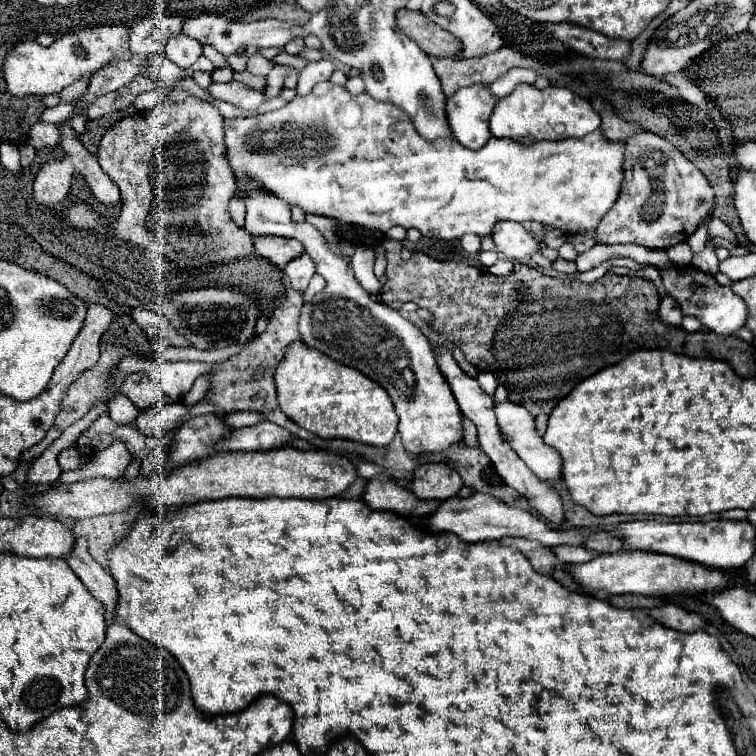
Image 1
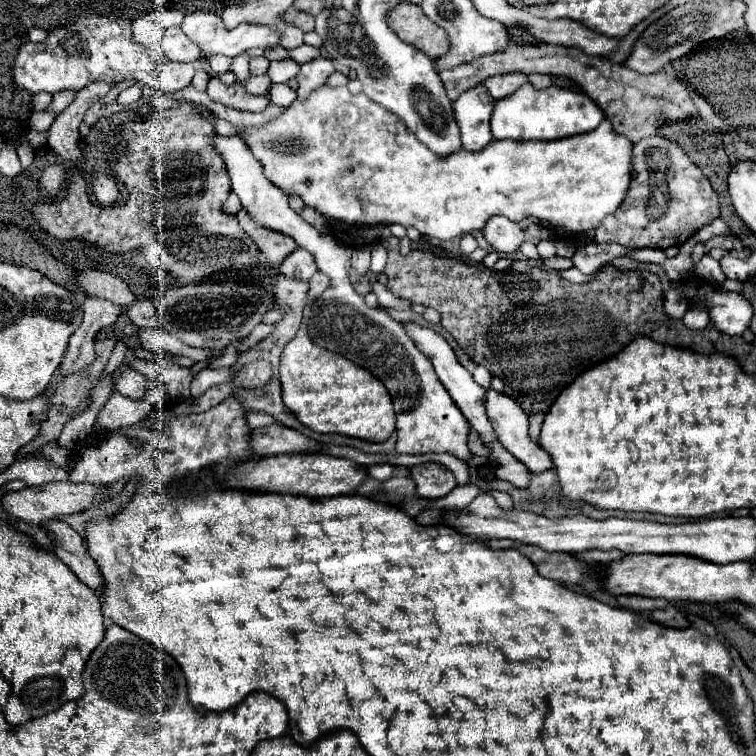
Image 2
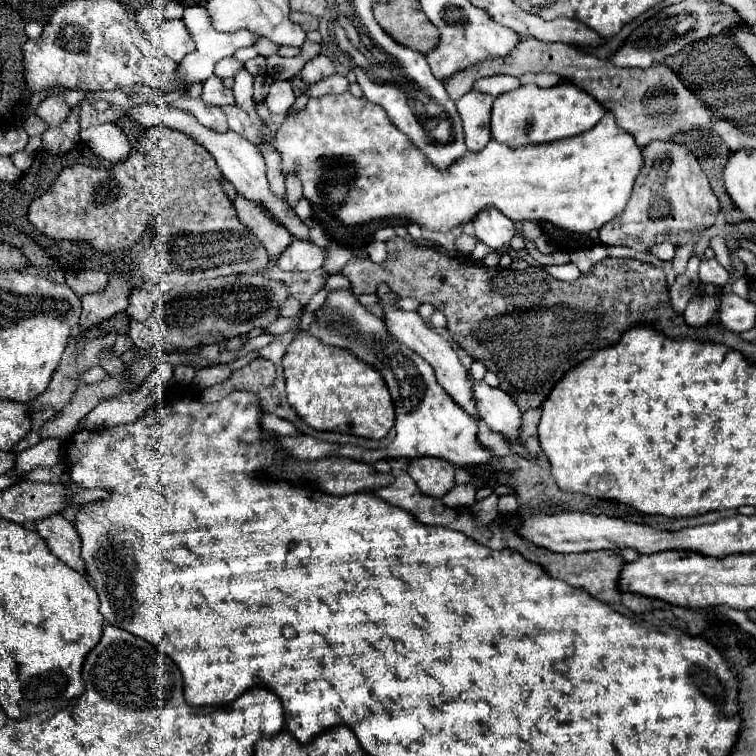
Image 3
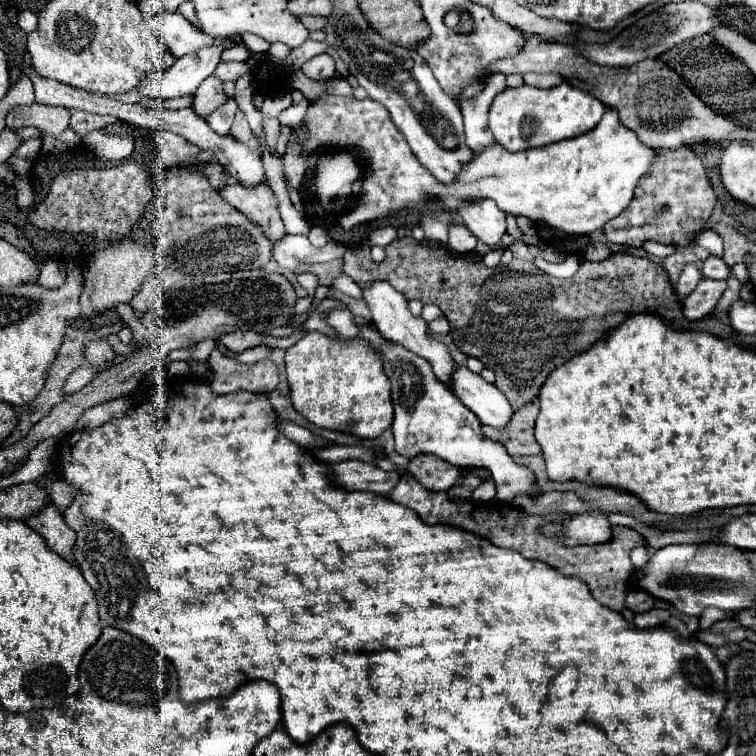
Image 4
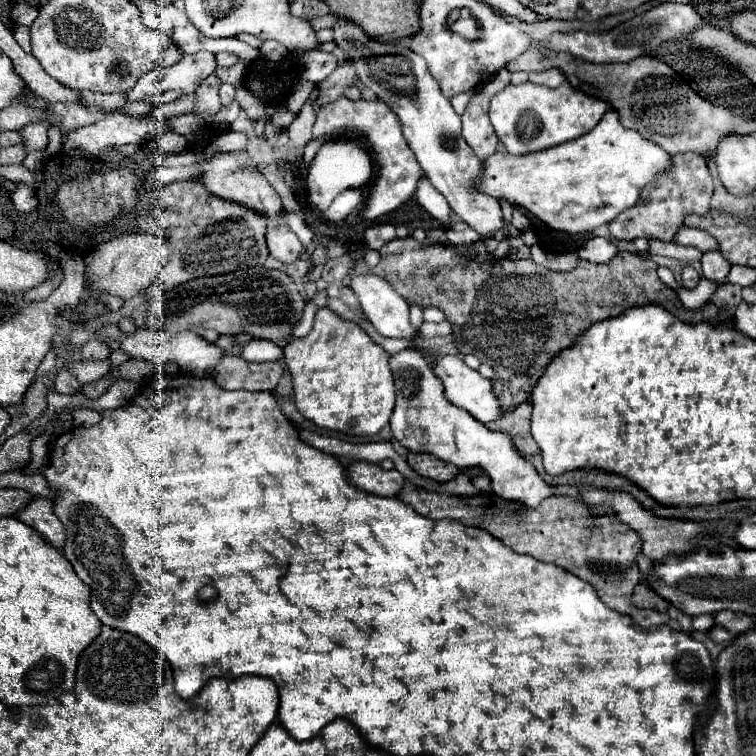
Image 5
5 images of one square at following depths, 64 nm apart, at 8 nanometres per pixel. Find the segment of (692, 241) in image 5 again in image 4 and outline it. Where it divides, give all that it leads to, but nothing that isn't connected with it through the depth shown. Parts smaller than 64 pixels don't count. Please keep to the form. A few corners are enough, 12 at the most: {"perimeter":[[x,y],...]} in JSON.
{"perimeter":[[698,232],[694,242],[722,258],[722,240],[716,232]]}

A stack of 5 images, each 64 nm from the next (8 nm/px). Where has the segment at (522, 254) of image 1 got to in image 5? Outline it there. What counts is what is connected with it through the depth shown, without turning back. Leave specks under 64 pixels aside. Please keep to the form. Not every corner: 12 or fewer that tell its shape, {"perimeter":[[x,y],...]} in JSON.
{"perimeter":[[338,18],[332,42],[400,118],[430,184],[482,240],[504,226],[472,188],[482,162],[460,114],[412,50],[360,48]]}

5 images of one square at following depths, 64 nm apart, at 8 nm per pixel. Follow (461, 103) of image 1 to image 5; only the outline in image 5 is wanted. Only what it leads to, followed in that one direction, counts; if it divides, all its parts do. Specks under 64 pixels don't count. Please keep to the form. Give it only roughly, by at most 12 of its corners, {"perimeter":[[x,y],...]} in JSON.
{"perimeter":[[500,70],[462,114],[462,136],[484,160],[494,154],[498,138],[488,120],[494,94],[510,84]]}

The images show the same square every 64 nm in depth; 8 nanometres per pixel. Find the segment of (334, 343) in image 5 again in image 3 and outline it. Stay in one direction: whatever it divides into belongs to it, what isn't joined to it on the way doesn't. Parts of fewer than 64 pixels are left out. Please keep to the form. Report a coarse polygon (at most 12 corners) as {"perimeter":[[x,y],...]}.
{"perimeter":[[300,330],[282,364],[310,428],[380,440],[382,376]]}

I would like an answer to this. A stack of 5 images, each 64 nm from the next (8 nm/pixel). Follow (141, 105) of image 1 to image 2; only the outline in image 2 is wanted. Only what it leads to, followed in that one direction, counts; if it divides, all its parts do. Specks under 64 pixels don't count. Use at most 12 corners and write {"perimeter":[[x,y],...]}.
{"perimeter":[[160,91],[149,98],[154,109],[176,108],[180,101],[169,99]]}

